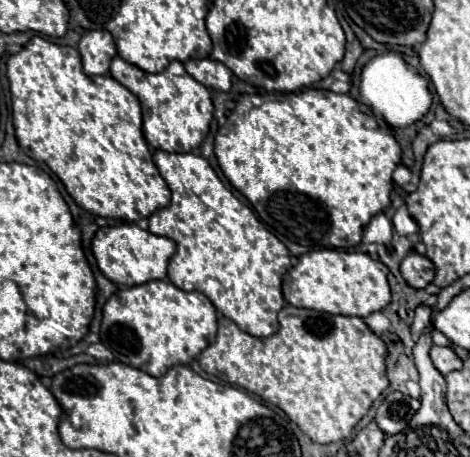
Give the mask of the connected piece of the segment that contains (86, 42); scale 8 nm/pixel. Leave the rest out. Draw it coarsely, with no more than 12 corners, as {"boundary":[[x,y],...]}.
{"boundary":[[94,30],[78,44],[84,72],[106,76],[118,54],[112,34]]}

